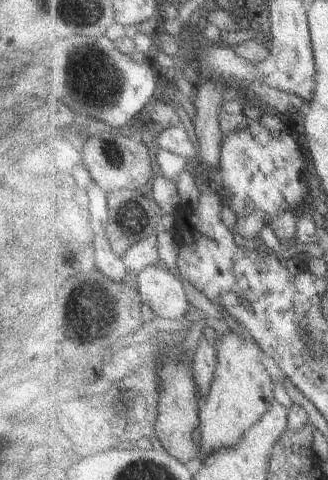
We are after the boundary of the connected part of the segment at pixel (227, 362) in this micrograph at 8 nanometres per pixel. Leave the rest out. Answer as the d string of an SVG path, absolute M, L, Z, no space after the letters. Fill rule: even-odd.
M231 331L220 335L215 341L218 350L218 367L209 396L200 403L202 420L202 452L199 459L207 457L222 448L234 447L265 416L273 406L275 382L263 362L265 350L247 334L240 335Z

